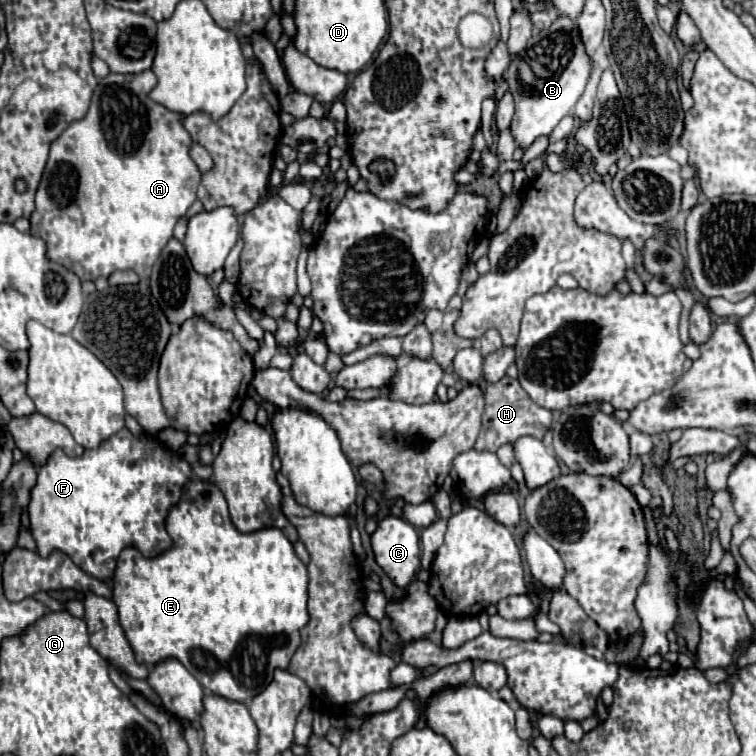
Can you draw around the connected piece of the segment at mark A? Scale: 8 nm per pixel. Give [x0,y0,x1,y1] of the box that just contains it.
[29,70,201,282]

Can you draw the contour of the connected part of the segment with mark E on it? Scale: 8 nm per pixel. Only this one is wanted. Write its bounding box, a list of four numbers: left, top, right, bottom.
[113,478,309,704]

